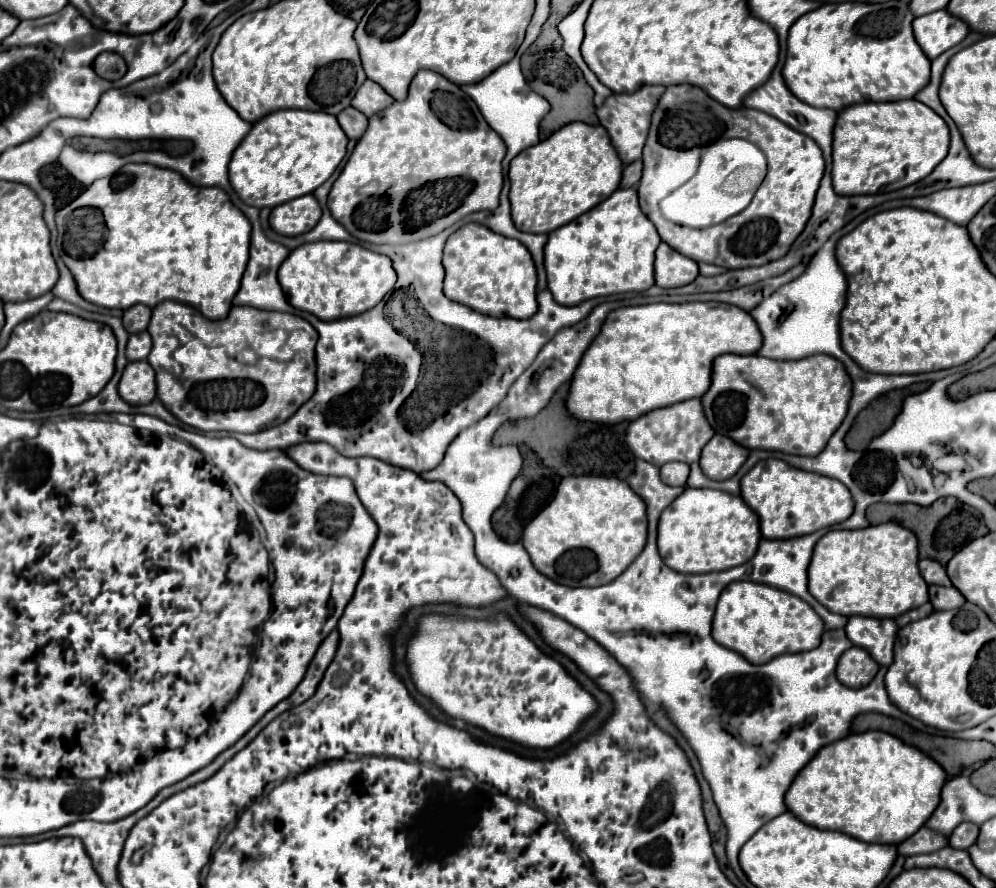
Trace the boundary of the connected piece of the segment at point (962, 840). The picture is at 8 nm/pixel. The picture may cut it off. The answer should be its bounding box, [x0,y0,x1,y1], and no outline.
[948,823,980,849]

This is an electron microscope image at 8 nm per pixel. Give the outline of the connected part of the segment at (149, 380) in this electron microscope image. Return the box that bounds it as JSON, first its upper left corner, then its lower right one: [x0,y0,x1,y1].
[118,361,156,405]

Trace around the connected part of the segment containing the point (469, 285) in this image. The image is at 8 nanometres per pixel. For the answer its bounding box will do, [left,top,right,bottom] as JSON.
[444,223,536,319]

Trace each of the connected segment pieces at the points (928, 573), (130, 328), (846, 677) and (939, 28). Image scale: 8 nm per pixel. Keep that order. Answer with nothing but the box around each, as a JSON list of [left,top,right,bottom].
[[918,559,952,587],[124,305,152,333],[836,647,878,687],[912,9,968,59]]

